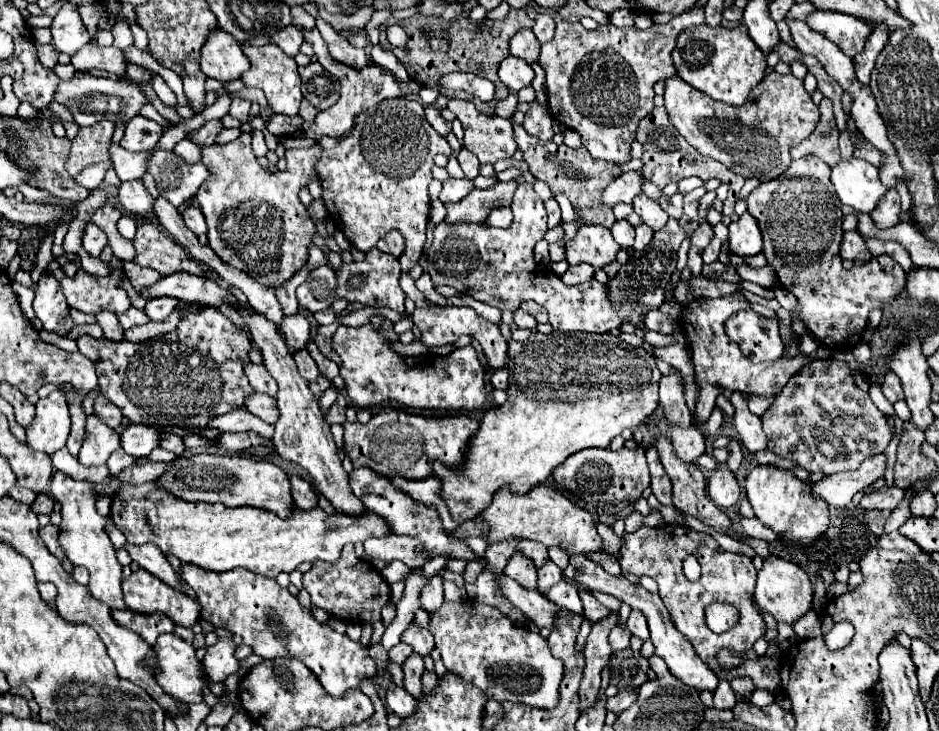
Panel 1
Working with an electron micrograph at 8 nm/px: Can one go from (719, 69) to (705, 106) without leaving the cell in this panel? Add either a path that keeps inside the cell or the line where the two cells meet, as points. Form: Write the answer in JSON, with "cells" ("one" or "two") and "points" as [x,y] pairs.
{"cells":"two","points":[[677,75],[684,82],[701,90],[714,100],[732,106],[742,106],[748,100],[752,90],[764,79],[765,73],[768,70]]}

